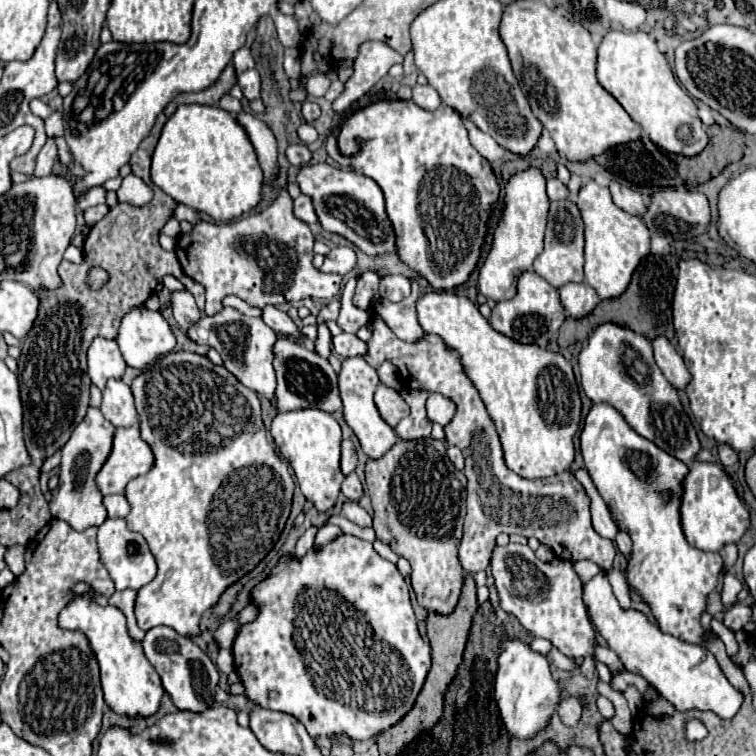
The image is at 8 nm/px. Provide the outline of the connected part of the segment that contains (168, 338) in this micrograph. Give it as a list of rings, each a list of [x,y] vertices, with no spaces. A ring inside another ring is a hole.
[[[145,306],[129,312],[121,320],[117,344],[123,360],[131,368],[145,368],[157,358],[175,348],[175,334],[161,312],[151,312]]]

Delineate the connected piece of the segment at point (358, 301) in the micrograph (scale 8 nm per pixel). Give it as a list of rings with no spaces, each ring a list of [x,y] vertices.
[[[363,272],[357,278],[353,304],[361,310],[369,310],[379,300],[379,276],[375,272]]]

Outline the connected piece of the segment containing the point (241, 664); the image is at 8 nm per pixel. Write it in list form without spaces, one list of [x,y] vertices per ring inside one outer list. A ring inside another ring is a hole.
[[[341,534],[339,538],[329,542],[323,550],[309,550],[309,554],[301,562],[293,558],[281,558],[281,562],[273,568],[271,576],[253,590],[253,600],[255,604],[261,606],[261,614],[251,624],[245,624],[239,628],[239,634],[233,646],[235,670],[241,676],[241,682],[245,686],[245,696],[249,700],[257,702],[263,708],[279,710],[295,716],[307,728],[311,738],[319,738],[319,736],[331,738],[337,734],[347,734],[351,740],[369,740],[379,736],[383,730],[389,730],[391,726],[399,724],[401,718],[411,710],[411,706],[415,706],[415,698],[419,696],[419,690],[423,688],[423,682],[431,668],[431,648],[429,644],[425,644],[425,640],[417,630],[417,620],[413,614],[409,586],[405,578],[401,576],[395,564],[387,562],[373,550],[371,542],[359,540],[351,534]]]

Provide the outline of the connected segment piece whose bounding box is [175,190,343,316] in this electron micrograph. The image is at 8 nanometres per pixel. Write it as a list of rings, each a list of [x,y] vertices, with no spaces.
[[[279,190],[273,206],[247,218],[229,224],[199,222],[191,234],[179,234],[175,252],[183,272],[205,288],[207,316],[223,310],[223,298],[231,294],[249,306],[263,308],[303,298],[331,300],[343,282],[313,268],[313,234],[303,220],[295,218],[293,200],[285,190]]]

